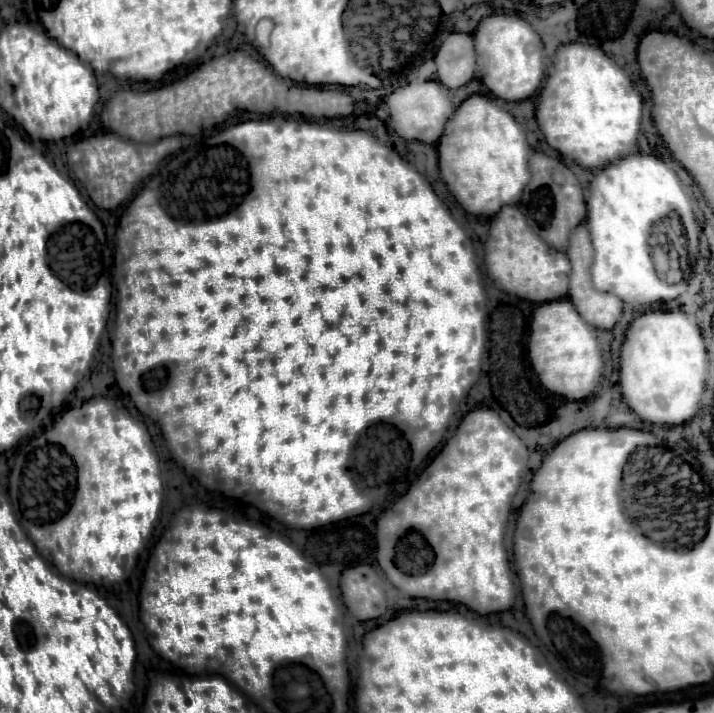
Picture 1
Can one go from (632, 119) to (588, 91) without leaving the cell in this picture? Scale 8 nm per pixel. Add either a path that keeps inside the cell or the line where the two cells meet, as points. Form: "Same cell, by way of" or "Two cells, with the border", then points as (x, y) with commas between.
Same cell, by way of (614, 116), (592, 123)

